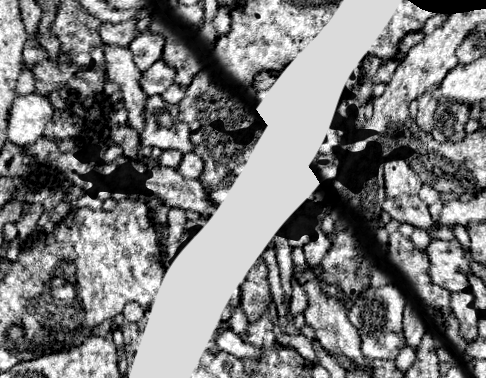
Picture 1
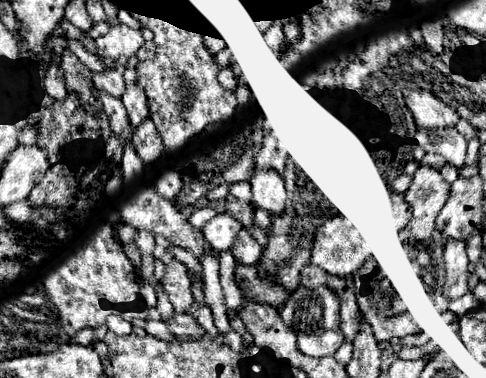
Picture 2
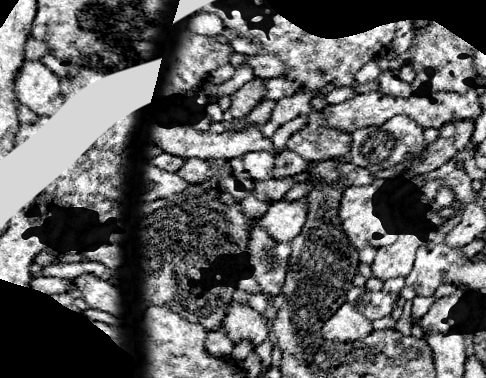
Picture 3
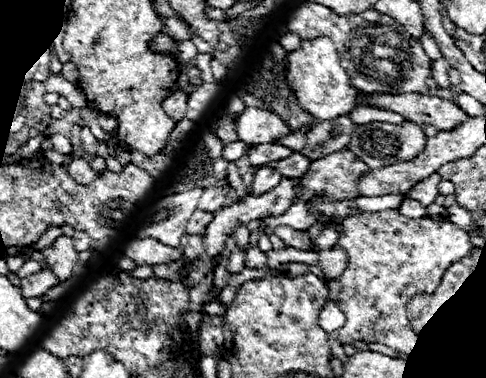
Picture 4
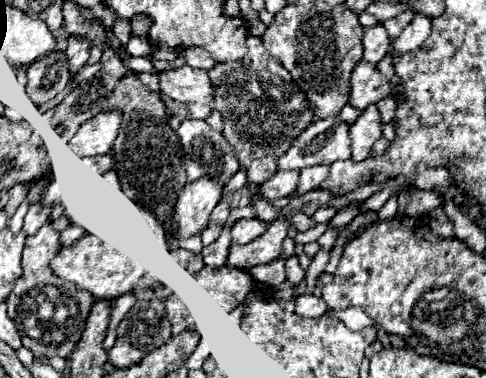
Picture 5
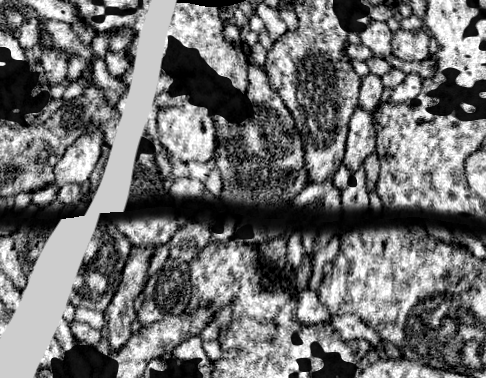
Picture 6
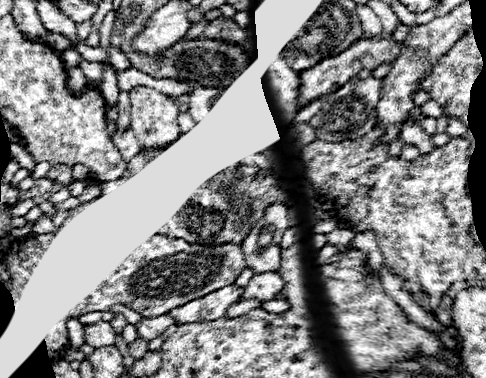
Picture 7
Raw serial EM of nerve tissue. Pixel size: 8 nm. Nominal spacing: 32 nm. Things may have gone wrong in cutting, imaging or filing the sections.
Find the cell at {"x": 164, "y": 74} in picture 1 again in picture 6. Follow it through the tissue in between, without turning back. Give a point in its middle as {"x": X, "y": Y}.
{"x": 361, "y": 138}

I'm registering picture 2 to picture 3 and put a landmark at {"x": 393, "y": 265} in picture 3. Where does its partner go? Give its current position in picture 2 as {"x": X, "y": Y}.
{"x": 433, "y": 187}

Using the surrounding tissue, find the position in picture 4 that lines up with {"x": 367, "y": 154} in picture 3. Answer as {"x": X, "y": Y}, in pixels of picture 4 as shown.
{"x": 366, "y": 142}

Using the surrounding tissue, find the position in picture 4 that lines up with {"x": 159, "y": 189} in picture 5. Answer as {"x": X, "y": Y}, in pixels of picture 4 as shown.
{"x": 263, "y": 81}

